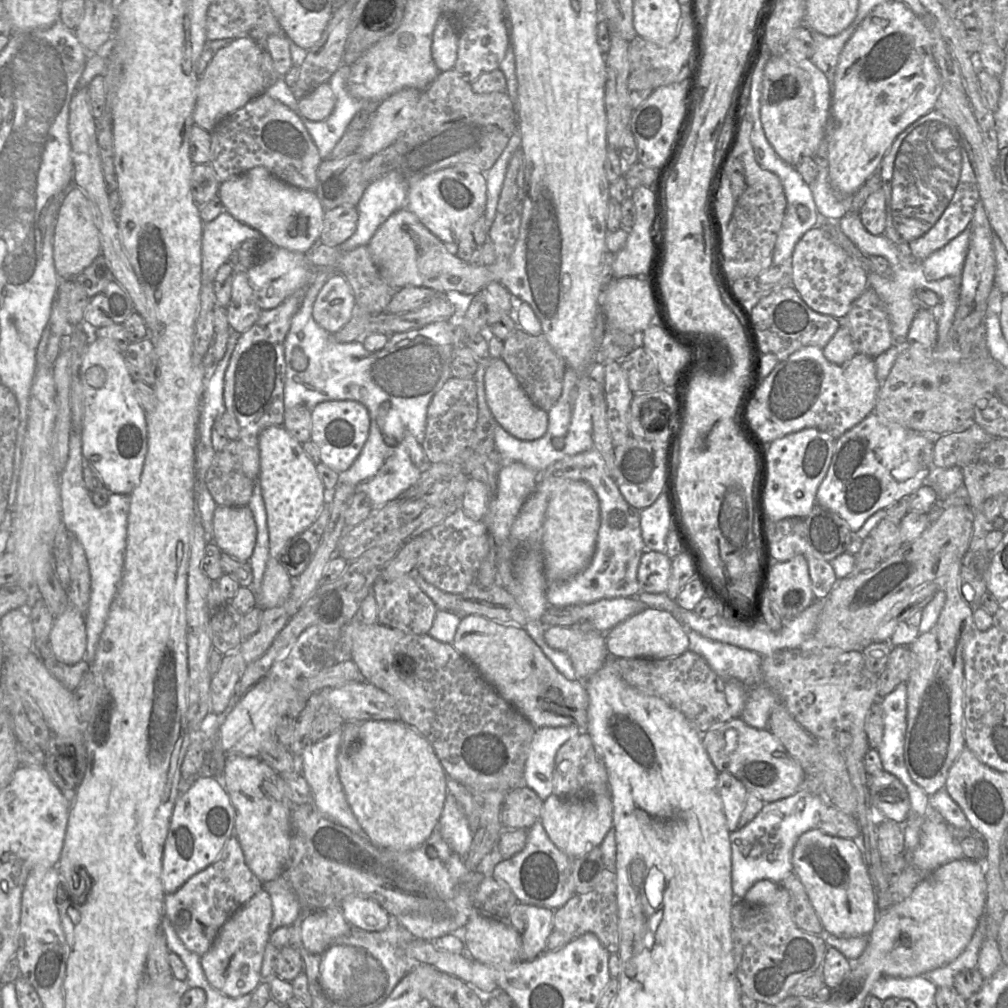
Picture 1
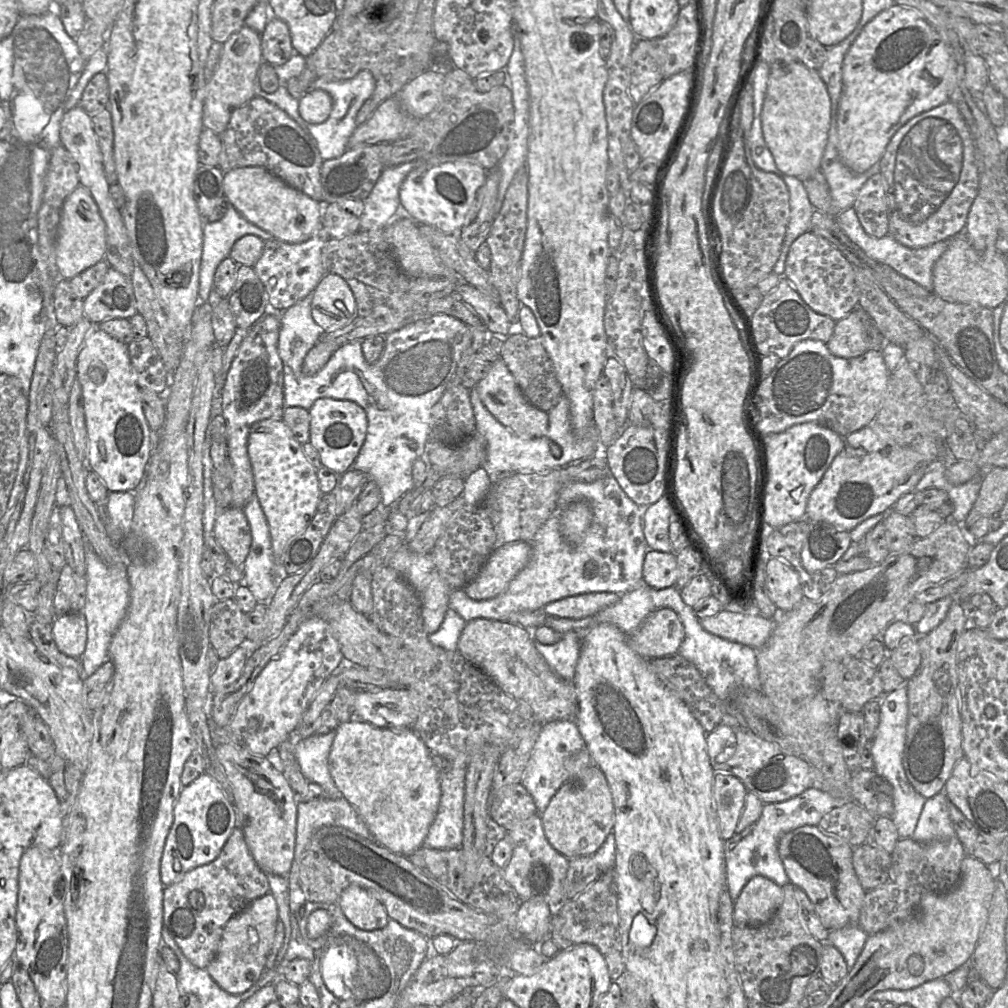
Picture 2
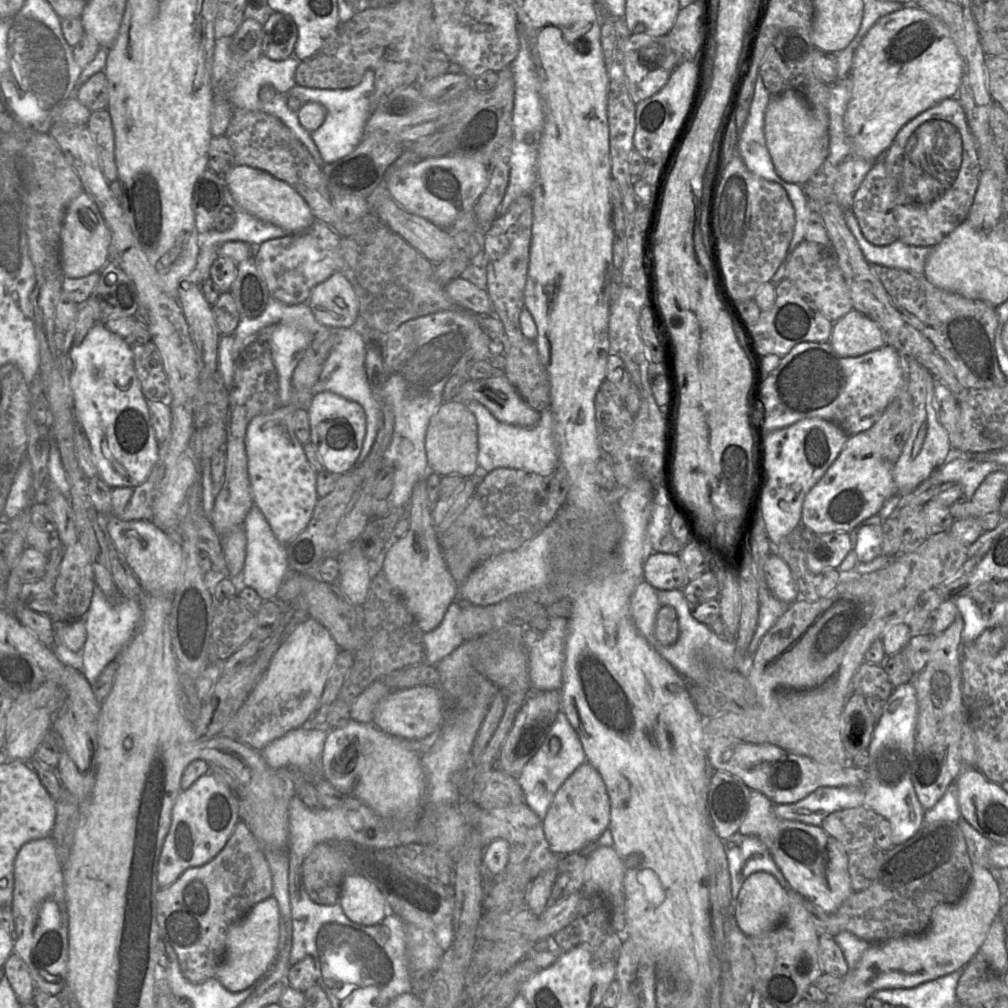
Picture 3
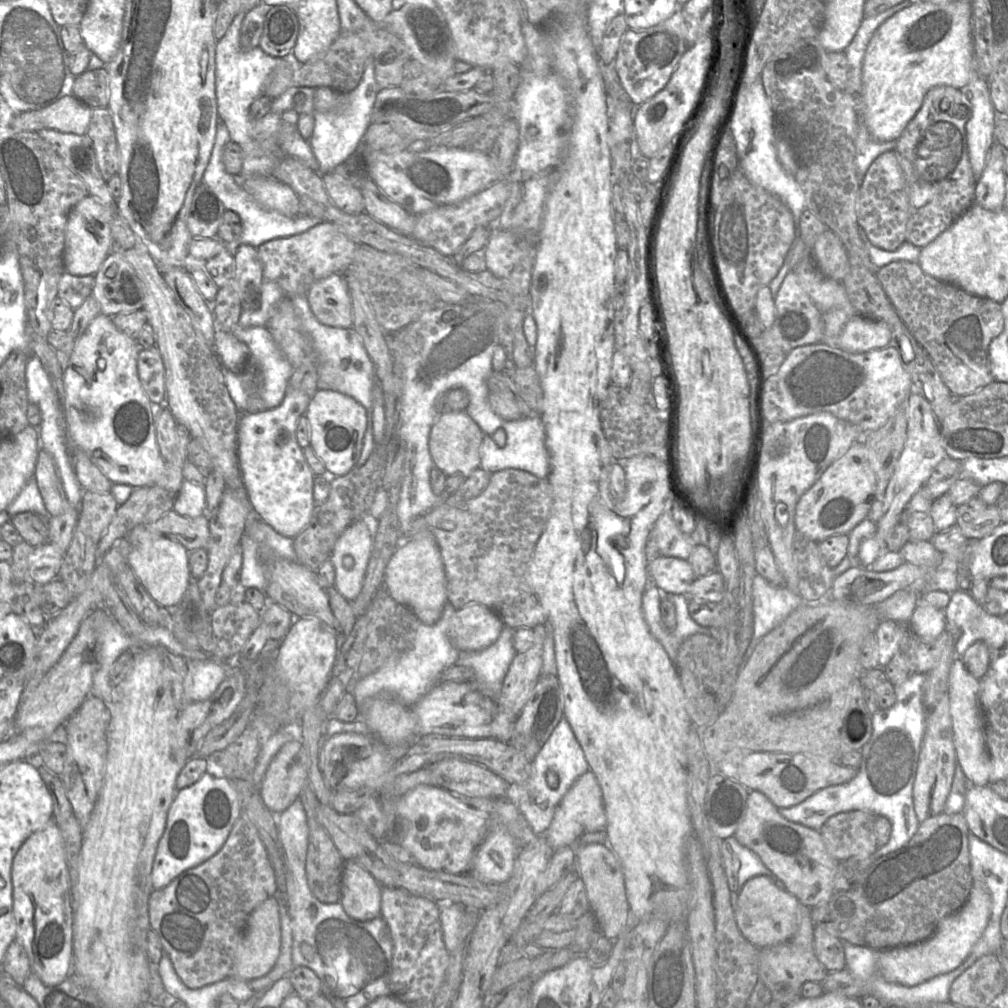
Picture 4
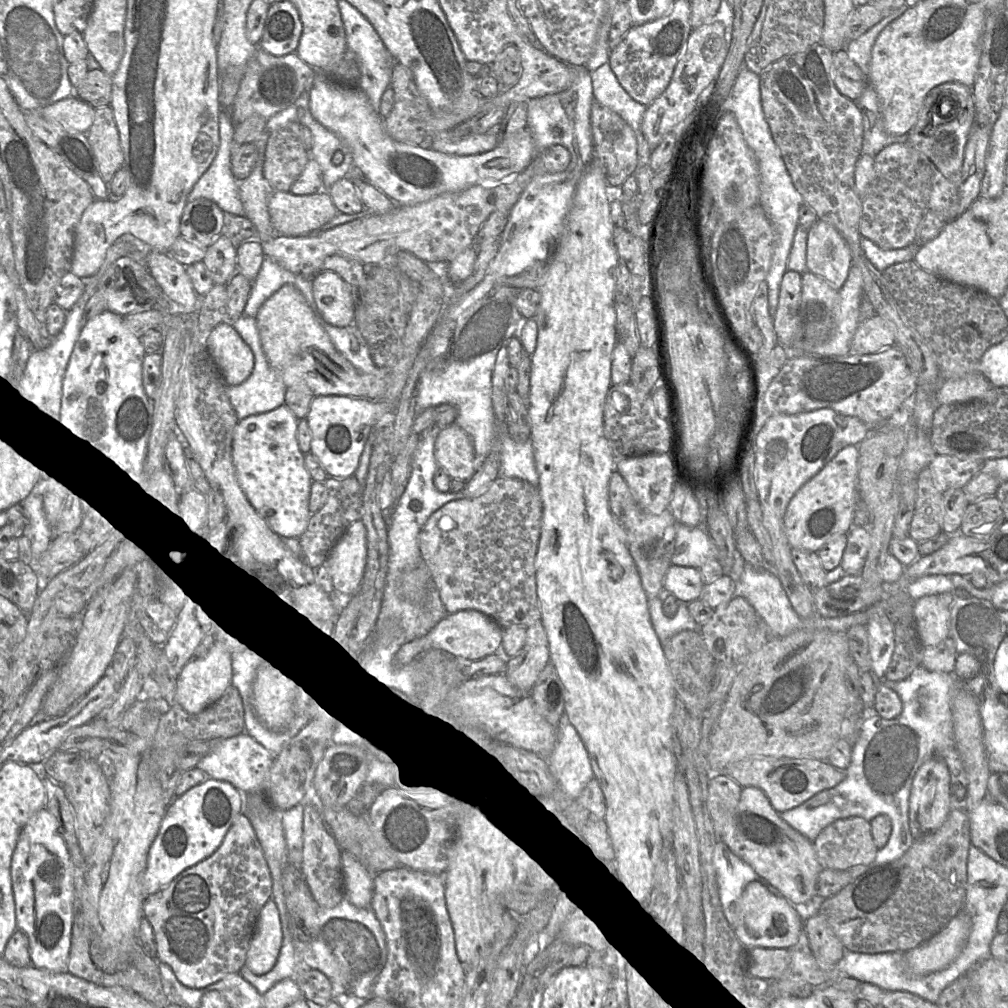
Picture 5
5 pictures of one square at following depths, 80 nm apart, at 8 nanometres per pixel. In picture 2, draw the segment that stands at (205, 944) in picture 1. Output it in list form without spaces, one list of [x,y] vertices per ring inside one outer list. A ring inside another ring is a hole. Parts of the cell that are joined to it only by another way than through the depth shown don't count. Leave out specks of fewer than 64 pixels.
[[[235,827],[215,860],[187,872],[180,881],[164,887],[163,927],[194,966],[206,969],[217,953],[226,923],[269,892],[266,873],[254,861],[241,828]]]

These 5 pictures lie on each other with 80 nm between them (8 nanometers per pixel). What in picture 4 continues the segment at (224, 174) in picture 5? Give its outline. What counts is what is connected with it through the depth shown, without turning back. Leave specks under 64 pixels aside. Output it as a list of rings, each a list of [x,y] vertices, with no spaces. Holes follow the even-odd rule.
[[[218,118],[215,143],[211,152],[209,163],[204,171],[202,183],[207,185],[219,198],[226,210],[238,214],[242,222],[242,232],[238,239],[238,245],[247,244],[258,248],[263,243],[277,239],[301,234],[321,223],[318,218],[309,215],[287,217],[277,211],[267,209],[258,204],[241,186],[238,176],[229,174],[222,162],[224,146],[231,141],[228,128]]]

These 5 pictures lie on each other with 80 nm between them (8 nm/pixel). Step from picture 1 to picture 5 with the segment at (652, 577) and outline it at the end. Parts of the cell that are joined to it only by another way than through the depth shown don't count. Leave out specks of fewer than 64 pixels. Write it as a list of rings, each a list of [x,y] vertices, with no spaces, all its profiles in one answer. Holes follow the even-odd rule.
[[[671,565],[664,578],[664,593],[690,603],[700,598],[704,587],[698,568]]]

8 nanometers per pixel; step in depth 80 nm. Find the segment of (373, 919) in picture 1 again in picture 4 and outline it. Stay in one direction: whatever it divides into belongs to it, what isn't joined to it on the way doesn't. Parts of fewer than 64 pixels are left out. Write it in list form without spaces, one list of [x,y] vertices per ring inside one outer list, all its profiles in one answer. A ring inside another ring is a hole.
[[[345,861],[341,904],[355,920],[369,921],[381,917],[382,887],[365,868],[354,861]]]

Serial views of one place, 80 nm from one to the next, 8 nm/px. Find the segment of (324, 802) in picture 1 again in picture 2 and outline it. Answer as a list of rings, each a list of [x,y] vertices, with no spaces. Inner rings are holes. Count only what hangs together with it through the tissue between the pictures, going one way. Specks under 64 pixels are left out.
[[[335,731],[328,734],[314,734],[304,739],[294,739],[294,754],[303,776],[321,786],[326,796],[331,799],[341,797],[331,777],[328,757]]]

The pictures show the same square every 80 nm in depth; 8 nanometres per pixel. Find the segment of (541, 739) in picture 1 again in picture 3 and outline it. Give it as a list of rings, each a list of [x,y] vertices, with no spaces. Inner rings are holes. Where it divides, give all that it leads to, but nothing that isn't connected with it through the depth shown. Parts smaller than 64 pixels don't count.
[[[559,711],[543,744],[516,779],[524,793],[524,803],[543,821],[556,792],[568,777],[585,761],[584,748],[566,714]]]

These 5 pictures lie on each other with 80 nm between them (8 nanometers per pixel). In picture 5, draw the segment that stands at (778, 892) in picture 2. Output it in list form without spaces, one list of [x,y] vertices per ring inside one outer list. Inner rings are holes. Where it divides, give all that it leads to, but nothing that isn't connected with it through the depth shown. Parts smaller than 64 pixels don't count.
[[[759,881],[750,882],[742,895],[741,914],[735,933],[747,949],[754,947],[781,948],[793,947],[804,930],[804,921],[800,910],[784,896],[776,896]]]

